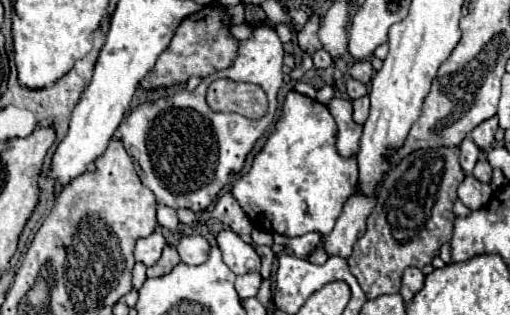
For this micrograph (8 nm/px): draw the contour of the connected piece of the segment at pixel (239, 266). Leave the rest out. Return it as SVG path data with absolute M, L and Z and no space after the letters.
M223 230L217 236L217 244L223 252L225 264L235 272L235 274L247 274L247 272L259 272L261 260L257 252L241 240L239 234L233 230Z

